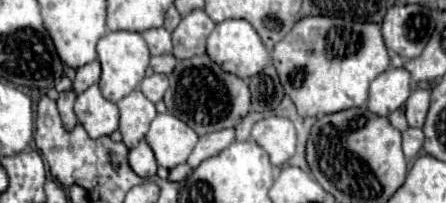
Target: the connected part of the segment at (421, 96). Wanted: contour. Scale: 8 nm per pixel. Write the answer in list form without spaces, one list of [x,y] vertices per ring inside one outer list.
[[[426,88],[414,90],[410,94],[410,98],[406,100],[406,120],[408,120],[408,124],[414,126],[414,128],[422,128],[424,118],[428,114],[428,106],[430,106],[430,92]]]

